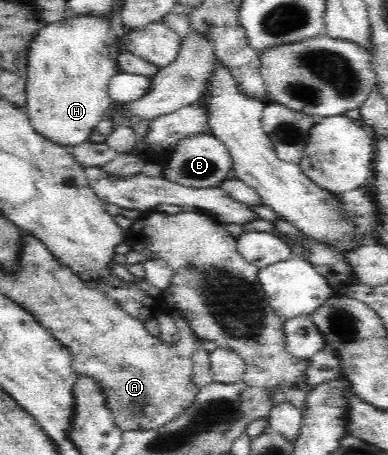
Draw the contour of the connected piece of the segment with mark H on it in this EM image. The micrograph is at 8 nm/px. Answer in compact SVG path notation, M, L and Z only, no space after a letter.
M72 17L72 19L70 19L67 23L58 23L58 25L46 27L46 29L40 33L36 42L32 43L31 51L29 52L29 73L26 83L26 94L28 94L28 97L25 113L30 119L29 122L31 123L31 126L38 135L41 135L52 144L64 147L68 151L71 151L74 147L83 146L84 143L88 143L88 141L91 140L91 135L94 133L96 127L98 127L98 123L100 123L100 121L104 118L109 117L109 110L113 105L113 99L109 92L109 84L112 77L119 73L119 68L112 60L112 48L110 48L108 43L107 30L108 23L105 23L105 21L99 21L99 19L93 19L93 17L84 17L84 19Z

